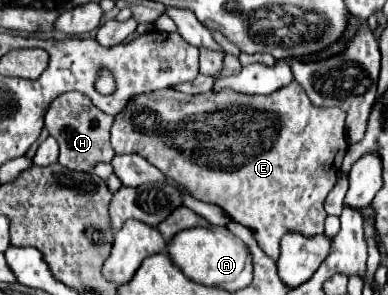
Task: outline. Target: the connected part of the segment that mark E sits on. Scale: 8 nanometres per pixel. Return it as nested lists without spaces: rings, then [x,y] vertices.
[[[296,81],[270,95],[242,95],[226,89],[220,93],[186,95],[162,89],[138,95],[116,115],[110,145],[116,155],[136,153],[148,159],[168,179],[188,189],[192,197],[222,207],[236,223],[250,229],[260,249],[276,261],[280,239],[286,233],[296,231],[304,237],[324,233],[326,211],[322,203],[336,185],[348,149],[344,119],[346,111],[340,107],[314,107]]]

